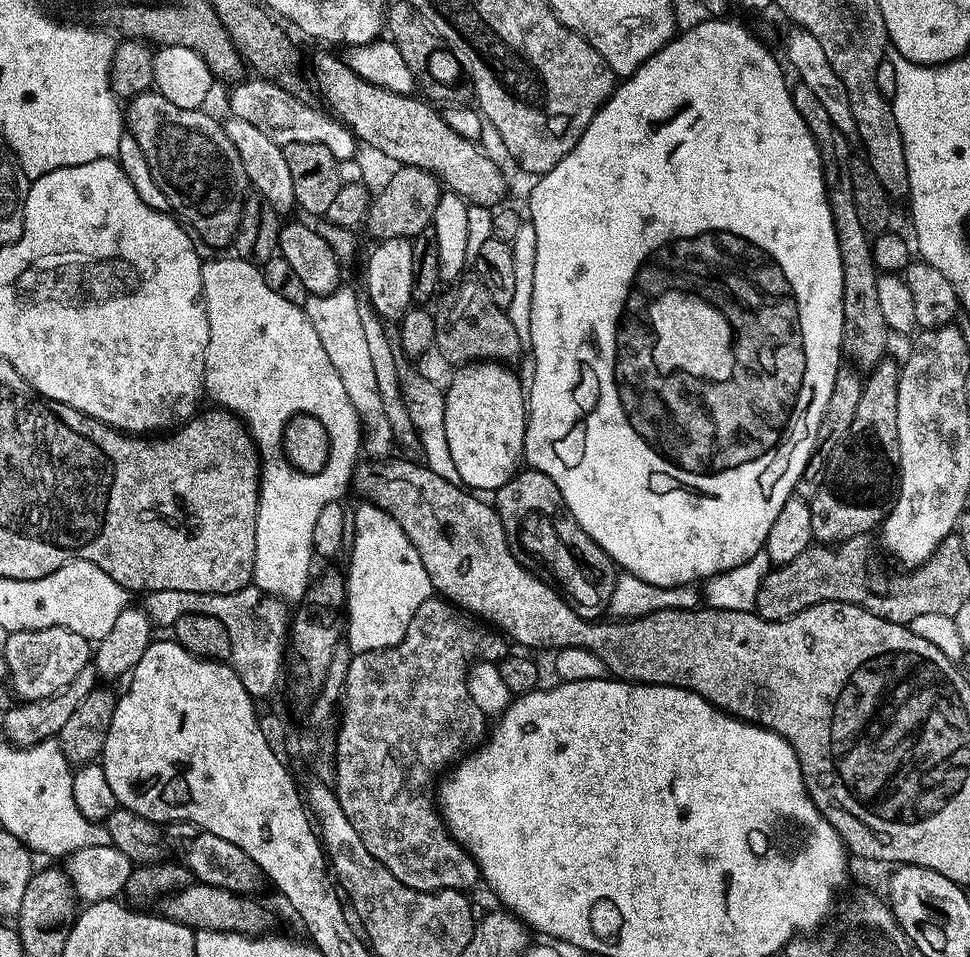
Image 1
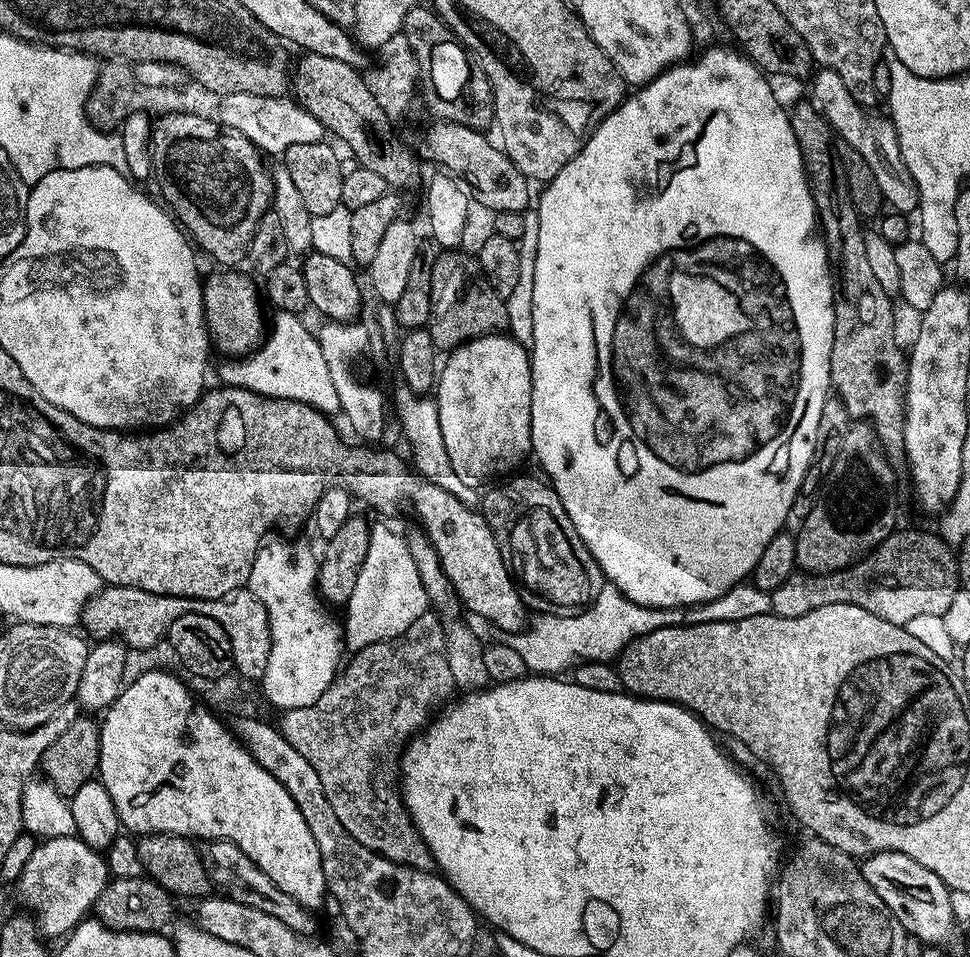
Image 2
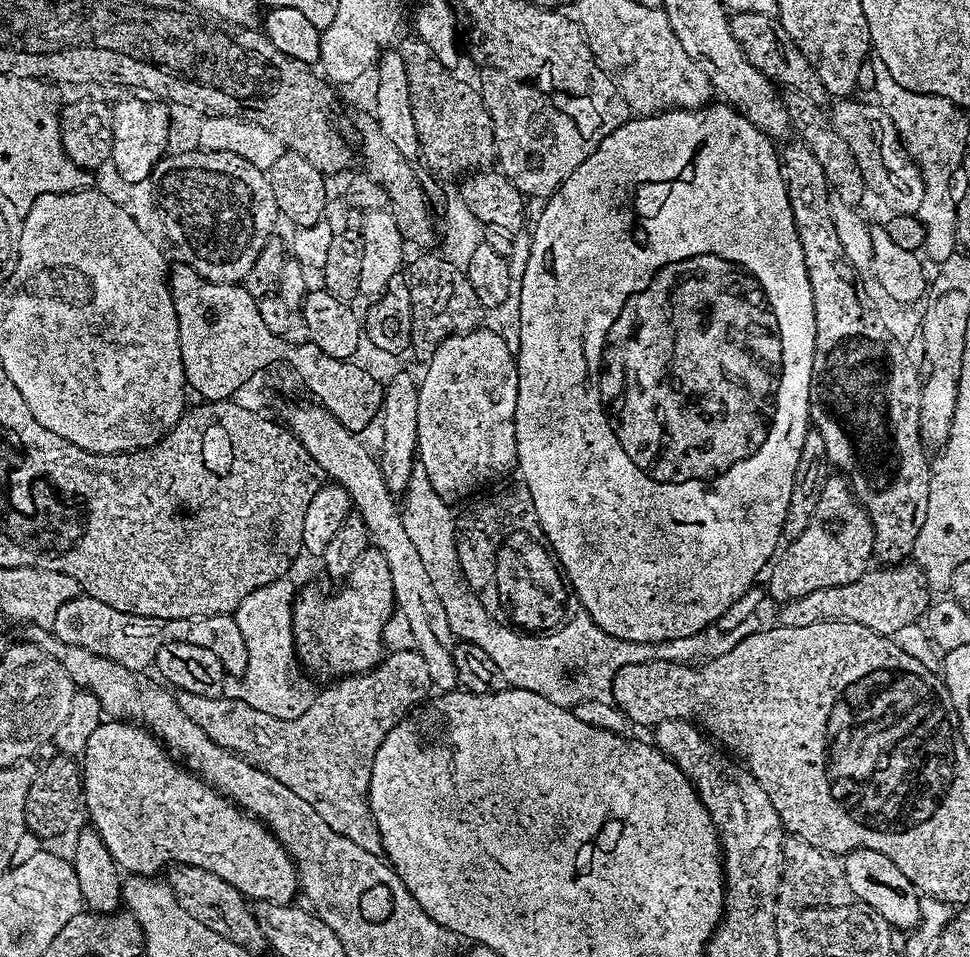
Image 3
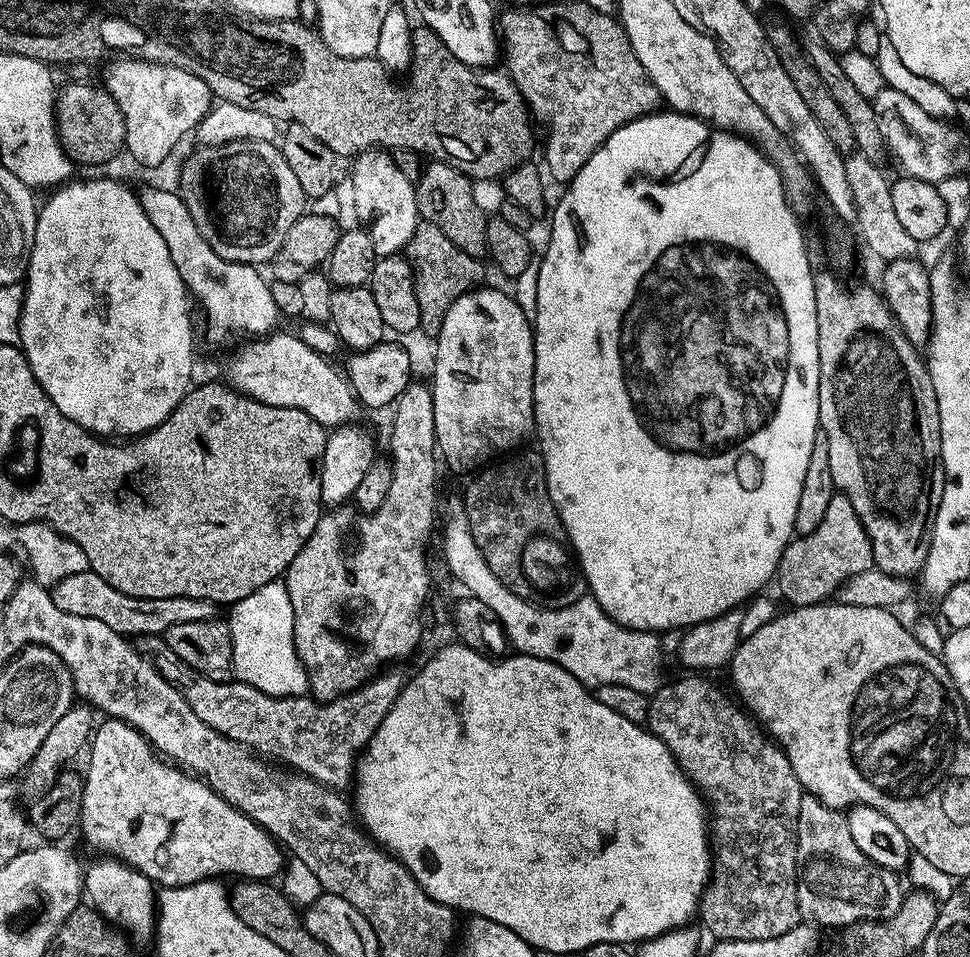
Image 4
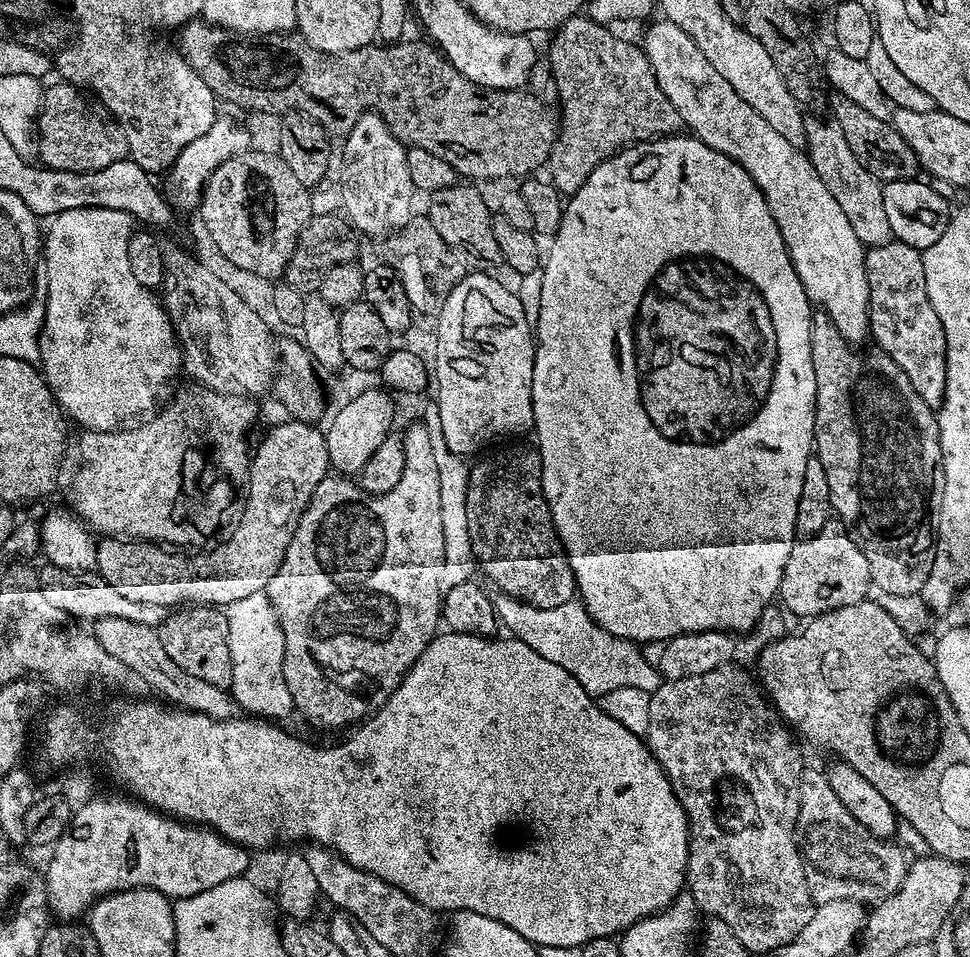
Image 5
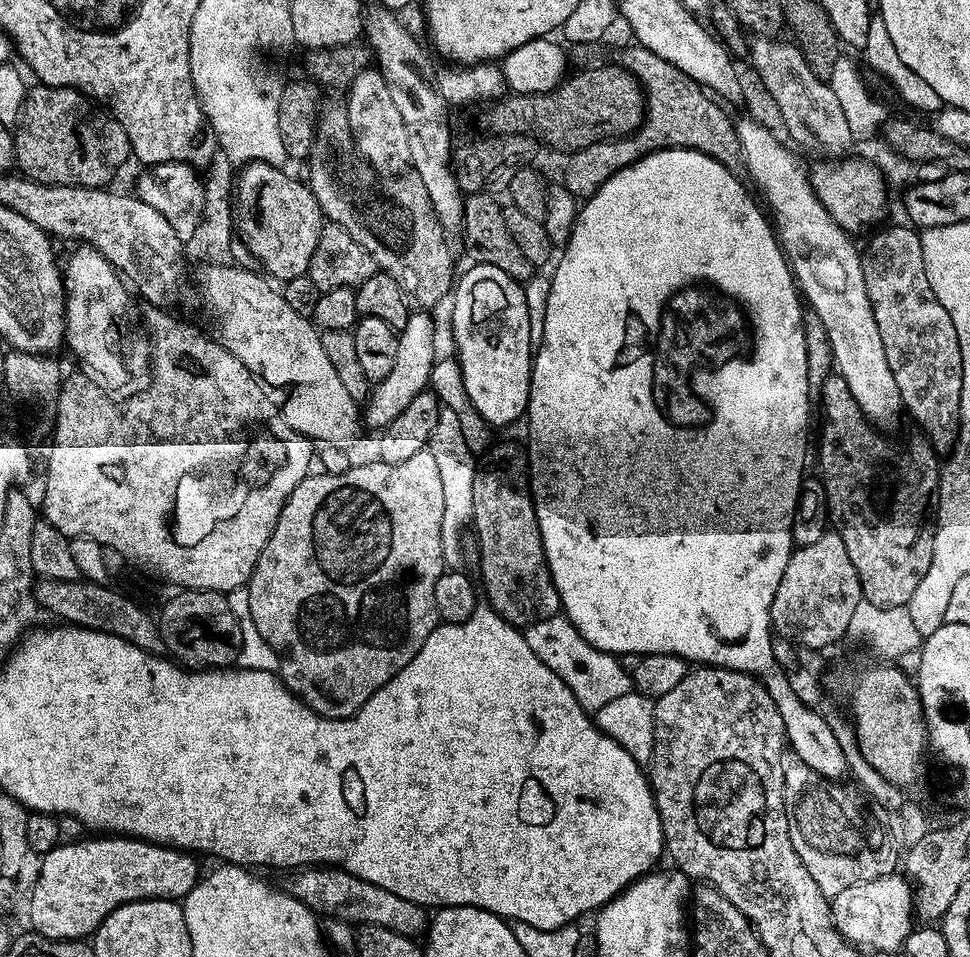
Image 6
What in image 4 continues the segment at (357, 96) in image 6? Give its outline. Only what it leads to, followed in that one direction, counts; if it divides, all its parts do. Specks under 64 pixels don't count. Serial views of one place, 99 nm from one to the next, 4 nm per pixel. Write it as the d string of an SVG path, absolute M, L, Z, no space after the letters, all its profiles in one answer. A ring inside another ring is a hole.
M373 146L355 157L352 168L352 204L361 225L366 226L368 237L377 257L395 256L407 249L418 223L416 185L399 163L392 161L393 153Z

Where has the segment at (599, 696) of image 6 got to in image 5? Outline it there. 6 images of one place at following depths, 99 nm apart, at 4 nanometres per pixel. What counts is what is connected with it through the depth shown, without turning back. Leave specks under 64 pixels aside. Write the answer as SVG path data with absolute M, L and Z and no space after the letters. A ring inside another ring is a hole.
M493 591L492 604L501 625L512 631L511 635L523 644L529 644L530 650L547 660L553 660L554 666L562 666L590 694L605 696L612 690L642 690L649 694L657 692L662 683L661 674L653 661L644 660L643 651L637 645L620 640L616 636L596 627L588 619L588 612L579 599L573 598L566 606L553 608L534 608L505 592Z

